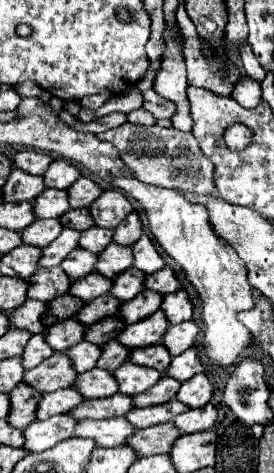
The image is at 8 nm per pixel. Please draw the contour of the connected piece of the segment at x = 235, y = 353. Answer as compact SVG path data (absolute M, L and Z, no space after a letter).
M120 175L120 179L112 179L112 185L140 203L140 207L146 211L150 233L164 247L164 251L176 259L176 263L184 269L188 281L200 293L204 303L202 319L206 323L202 343L206 345L210 363L224 369L238 363L238 359L248 353L252 335L236 319L236 313L252 309L252 287L246 279L246 267L242 259L212 231L212 225L208 223L208 209L198 203L188 203L182 191L140 183L136 177Z

